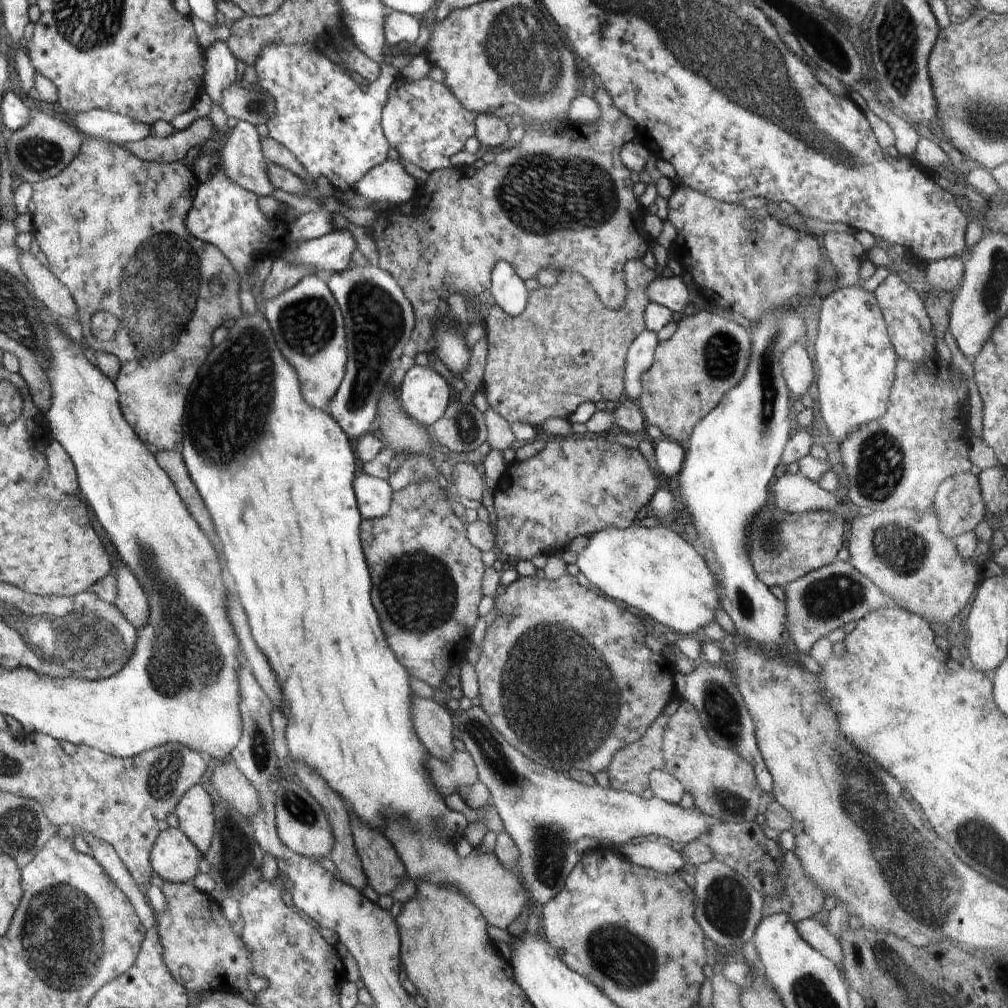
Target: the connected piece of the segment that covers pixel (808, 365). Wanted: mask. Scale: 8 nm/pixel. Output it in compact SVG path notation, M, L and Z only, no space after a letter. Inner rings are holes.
M792 344L780 356L782 376L786 380L788 390L793 399L800 399L806 392L809 393L814 380L814 366L812 355L807 345Z

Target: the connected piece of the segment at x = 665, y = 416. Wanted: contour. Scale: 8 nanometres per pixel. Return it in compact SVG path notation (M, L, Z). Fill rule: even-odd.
M697 309L692 316L686 316L678 323L674 336L665 341L659 341L654 354L652 366L642 374L640 386L642 392L638 398L642 416L646 425L660 428L664 438L681 444L688 444L688 438L694 426L716 408L725 394L730 392L742 380L750 356L752 356L753 331L745 329L735 321L709 311Z

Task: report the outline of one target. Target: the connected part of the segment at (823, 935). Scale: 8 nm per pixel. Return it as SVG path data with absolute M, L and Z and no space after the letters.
M813 917L801 920L795 925L800 938L804 942L807 942L814 950L817 950L840 967L842 958L844 958L843 950L839 940L826 930L826 925Z

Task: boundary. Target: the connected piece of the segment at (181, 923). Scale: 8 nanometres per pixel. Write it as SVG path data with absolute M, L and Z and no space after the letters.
M164 881L164 886L160 888L164 898L166 898L166 908L158 913L154 913L156 927L158 930L160 944L164 948L164 962L170 971L172 978L186 990L195 992L206 992L213 989L234 990L236 994L252 997L253 993L248 990L246 976L248 971L252 972L252 962L250 962L250 948L246 942L232 930L232 923L224 916L220 903L210 894L200 891L194 885L194 881L186 881L182 884Z

